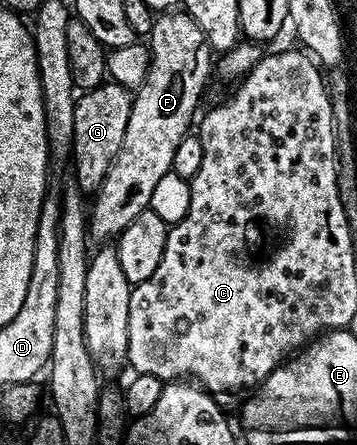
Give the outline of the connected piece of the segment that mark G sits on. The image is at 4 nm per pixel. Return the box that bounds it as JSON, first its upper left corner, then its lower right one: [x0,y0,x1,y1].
[73,81,132,193]

